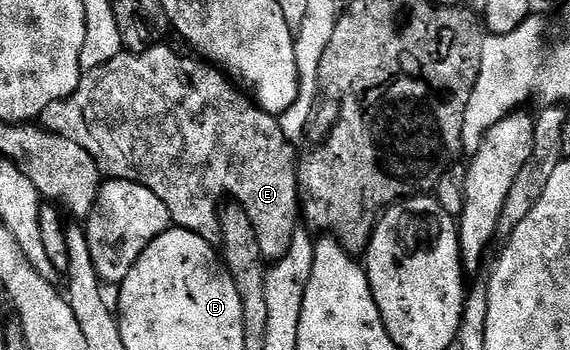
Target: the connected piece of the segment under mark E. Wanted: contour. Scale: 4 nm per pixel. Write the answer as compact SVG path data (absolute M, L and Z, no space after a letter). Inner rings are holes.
M153 45L146 53L138 53L137 55L122 53L118 57L114 57L114 61L110 61L93 71L81 74L80 84L75 93L62 101L54 101L54 105L50 105L40 114L39 122L49 131L58 133L70 141L78 141L78 145L82 145L82 149L86 149L86 153L90 153L90 157L94 157L94 161L100 166L101 172L108 179L134 181L138 185L150 189L164 202L175 226L198 233L203 239L207 240L219 236L220 221L218 212L222 206L222 200L227 197L229 200L240 203L242 209L250 217L250 221L254 225L254 233L258 237L258 245L262 245L265 260L275 261L280 259L290 249L292 238L295 237L298 224L302 219L300 190L298 189L298 177L296 176L297 152L295 150L292 152L293 144L285 137L284 130L280 127L279 118L263 111L223 70L217 69L215 66L209 65L196 57L184 58L178 56L177 53L171 52L168 45L162 45L162 47Z

